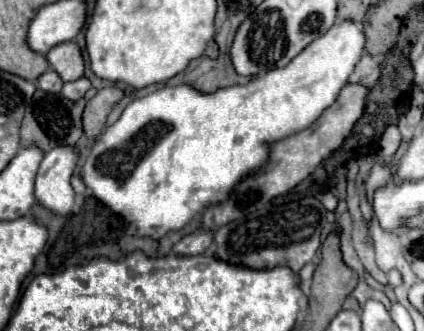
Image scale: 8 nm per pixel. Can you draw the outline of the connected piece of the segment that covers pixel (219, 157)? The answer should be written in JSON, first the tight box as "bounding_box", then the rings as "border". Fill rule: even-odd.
{"bounding_box":[80,20,362,240],"border":[[[348,20],[336,22],[324,38],[312,42],[312,46],[302,50],[286,68],[270,70],[248,84],[218,88],[216,92],[200,92],[190,84],[180,84],[164,86],[152,94],[136,98],[124,108],[122,116],[96,138],[96,144],[80,168],[80,180],[92,190],[98,202],[134,224],[138,238],[160,240],[168,232],[184,228],[204,208],[226,202],[230,198],[228,190],[268,160],[270,142],[288,138],[316,122],[348,82],[362,50],[362,30]]]}

